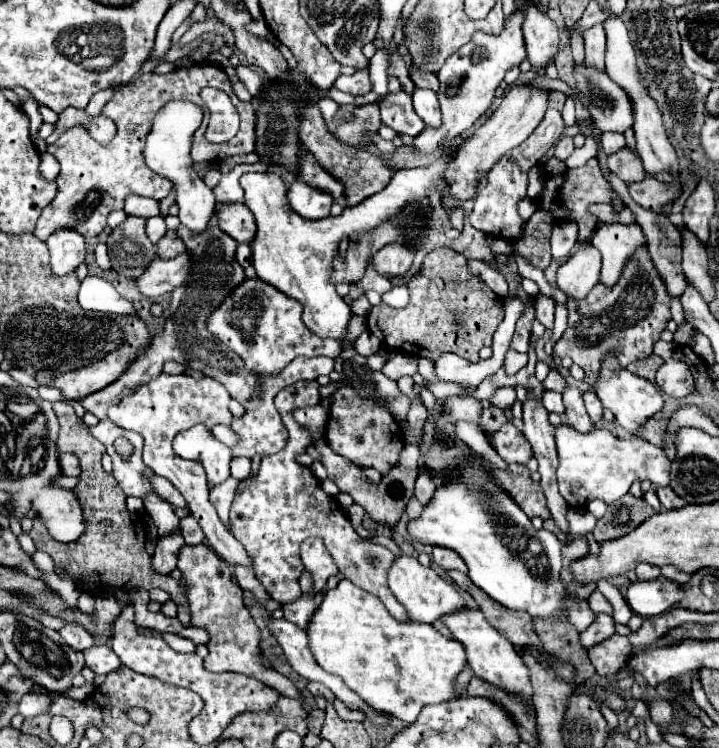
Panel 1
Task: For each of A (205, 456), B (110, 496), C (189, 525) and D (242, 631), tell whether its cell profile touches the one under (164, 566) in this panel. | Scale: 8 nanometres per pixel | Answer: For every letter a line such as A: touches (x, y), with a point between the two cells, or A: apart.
A: apart
B: touches (155, 571)
C: touches (181, 536)
D: touches (178, 554)

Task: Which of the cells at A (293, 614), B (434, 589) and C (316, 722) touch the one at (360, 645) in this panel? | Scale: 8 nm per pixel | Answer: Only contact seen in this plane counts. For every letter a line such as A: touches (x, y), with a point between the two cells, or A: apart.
A: touches (310, 618)
B: touches (422, 622)
C: apart

